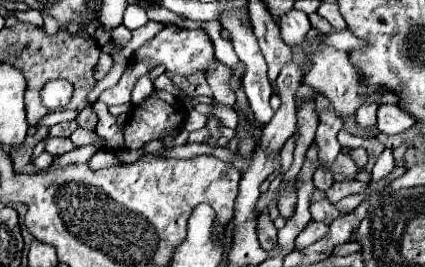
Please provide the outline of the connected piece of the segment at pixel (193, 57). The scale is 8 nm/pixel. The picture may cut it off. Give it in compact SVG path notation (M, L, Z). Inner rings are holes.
M167 26L163 28L153 40L145 42L137 52L133 52L131 60L129 60L129 66L125 68L125 74L121 76L121 80L105 90L99 100L105 102L107 106L119 106L119 104L129 104L131 102L131 92L133 92L133 86L135 86L135 80L143 74L147 74L151 68L155 66L165 66L167 70L175 72L175 74L193 74L193 72L203 72L207 74L209 70L215 68L215 54L213 54L213 44L207 36L205 30L181 30L177 32L175 26Z

